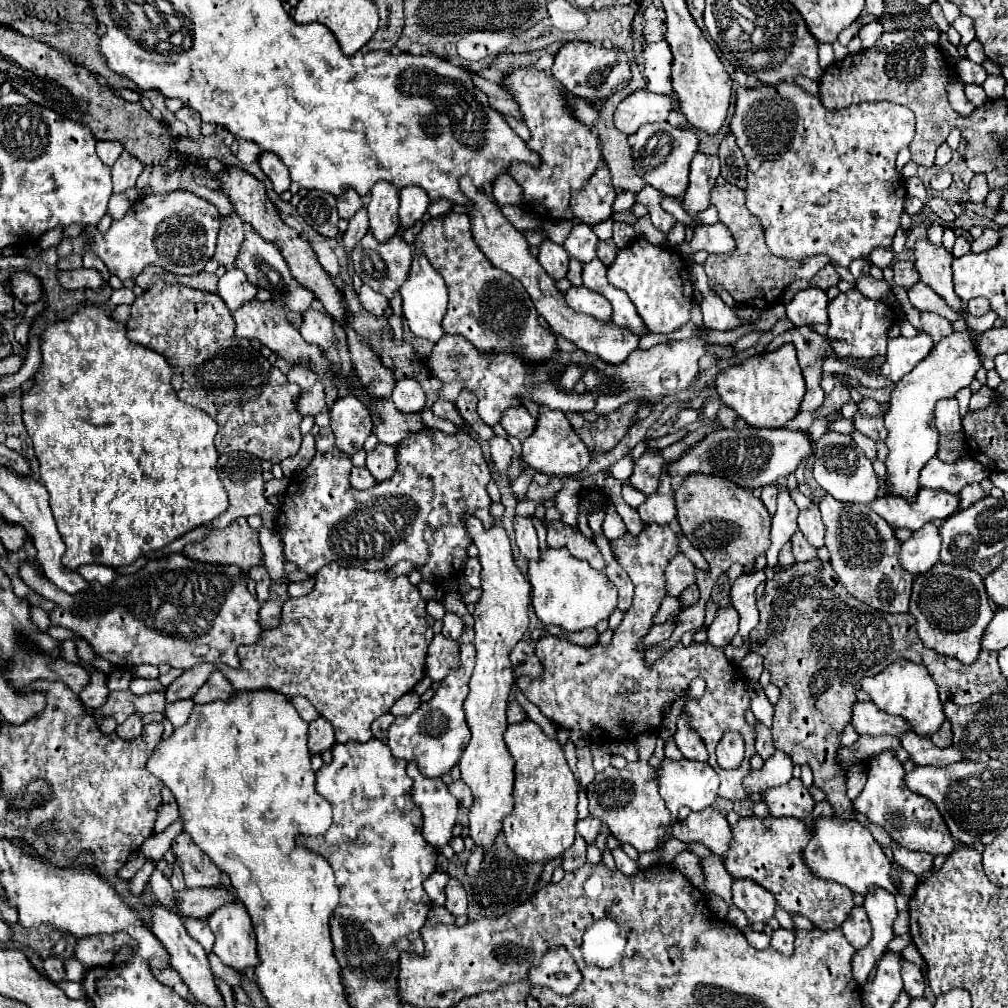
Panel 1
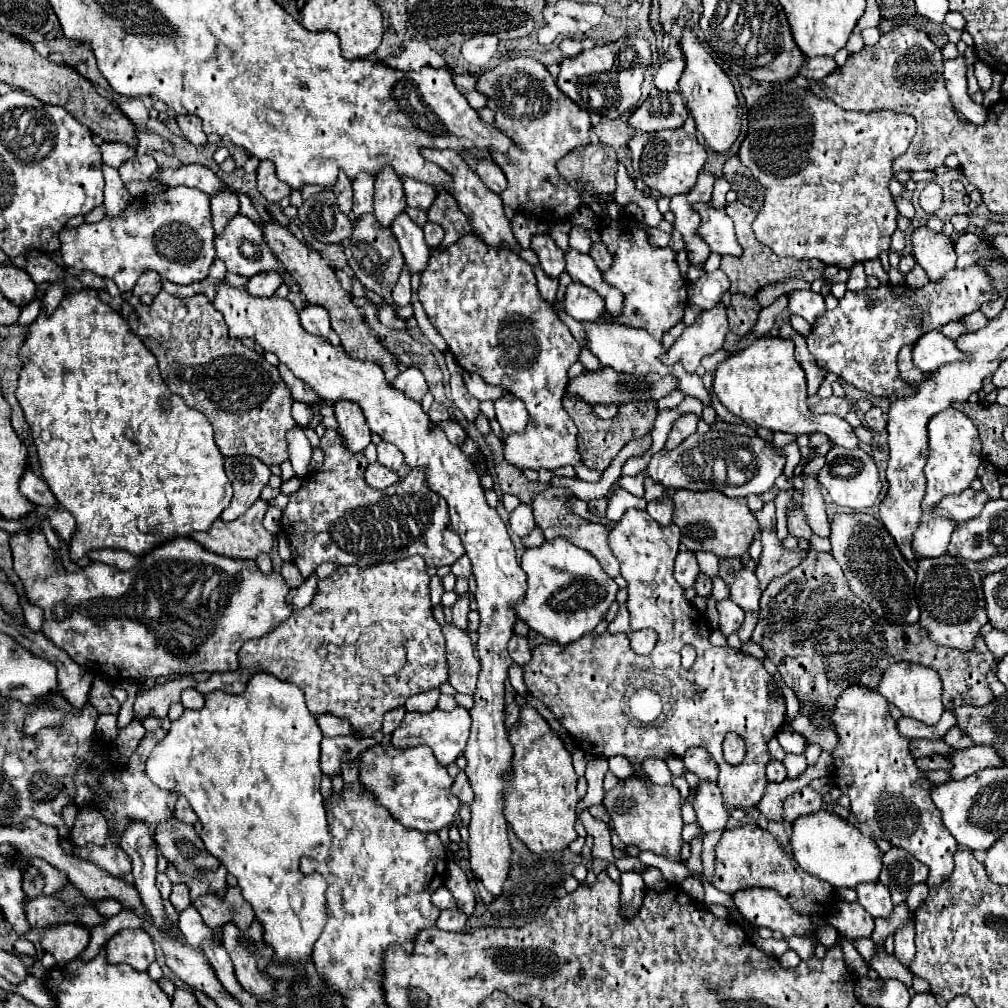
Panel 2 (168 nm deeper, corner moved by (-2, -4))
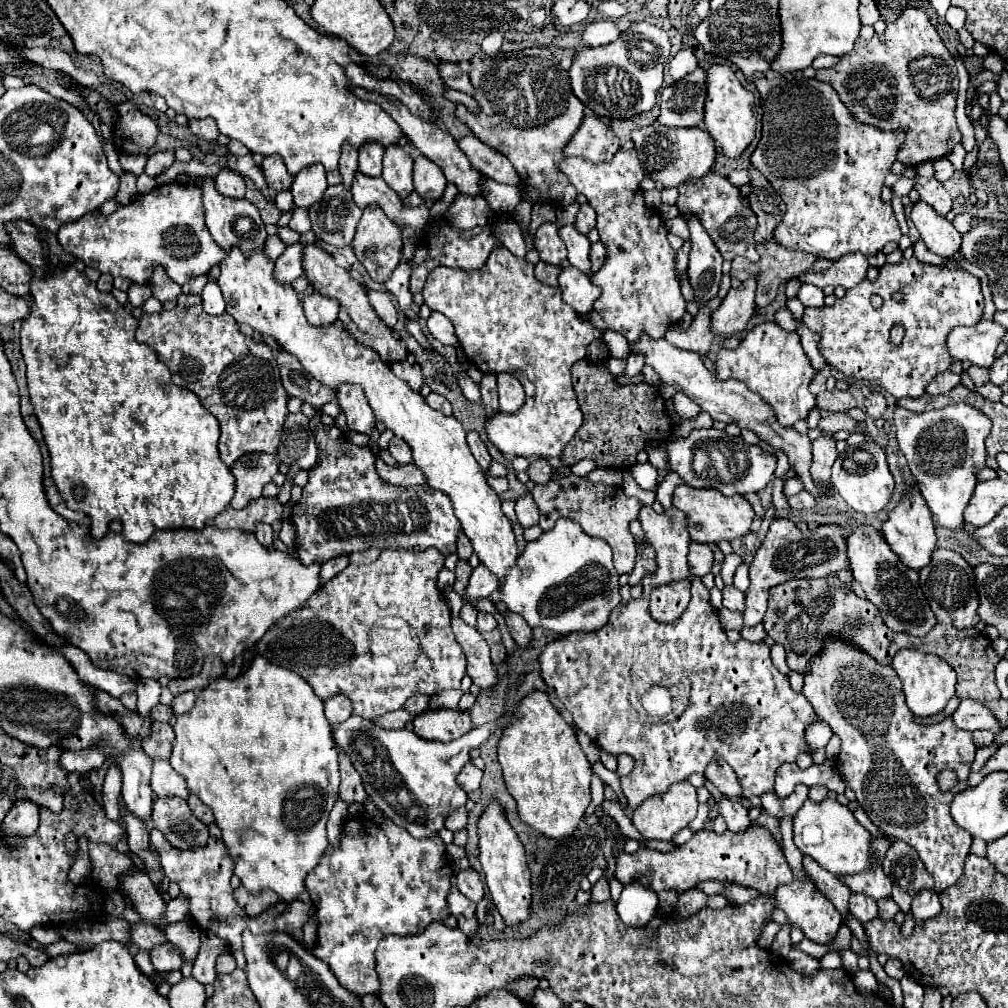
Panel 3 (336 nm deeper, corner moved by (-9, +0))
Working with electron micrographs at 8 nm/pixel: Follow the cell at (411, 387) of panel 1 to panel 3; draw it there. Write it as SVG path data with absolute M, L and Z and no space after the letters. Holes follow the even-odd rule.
M406 359L406 361L400 361L400 363L390 363L390 369L392 369L394 375L398 375L404 383L408 383L414 391L418 391L418 389L424 385L422 371L420 371L420 367L416 365L416 361L412 361L412 359Z

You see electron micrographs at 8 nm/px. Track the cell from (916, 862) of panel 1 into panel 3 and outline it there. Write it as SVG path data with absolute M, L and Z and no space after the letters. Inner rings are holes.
M894 841L884 859L884 871L892 879L892 899L900 911L908 913L914 895L922 889L932 889L934 879L924 869L918 853L904 841Z

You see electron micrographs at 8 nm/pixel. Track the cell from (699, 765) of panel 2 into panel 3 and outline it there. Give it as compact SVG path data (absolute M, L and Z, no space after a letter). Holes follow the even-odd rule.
M714 761L710 763L710 767L706 769L706 779L728 799L738 799L742 797L742 785L734 773L734 769L728 763L722 761Z

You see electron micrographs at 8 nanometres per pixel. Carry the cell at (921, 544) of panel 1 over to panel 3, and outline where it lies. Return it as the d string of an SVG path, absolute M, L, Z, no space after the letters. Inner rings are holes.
M954 403L922 413L896 409L892 423L896 427L898 447L908 461L922 497L936 515L936 521L948 529L962 529L964 507L974 493L976 475L984 467L984 441L990 433L992 421L972 405Z

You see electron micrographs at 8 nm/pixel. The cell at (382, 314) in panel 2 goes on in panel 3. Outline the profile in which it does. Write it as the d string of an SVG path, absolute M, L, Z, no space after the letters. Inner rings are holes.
M410 319L410 321L406 323L406 329L408 329L408 333L410 333L410 335L412 335L412 337L414 337L414 339L424 347L424 349L432 349L432 345L430 345L428 339L424 337L424 333L422 333L418 321L412 321L412 319Z

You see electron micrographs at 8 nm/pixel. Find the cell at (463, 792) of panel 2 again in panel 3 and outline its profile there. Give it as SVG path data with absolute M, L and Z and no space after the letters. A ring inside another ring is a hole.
M466 763L458 775L458 785L466 791L472 793L480 787L480 779L482 779L482 771L478 767L474 767L472 763Z

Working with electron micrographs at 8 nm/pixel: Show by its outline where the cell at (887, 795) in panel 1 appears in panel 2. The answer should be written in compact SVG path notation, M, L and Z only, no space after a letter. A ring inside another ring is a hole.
M847 687L843 695L837 699L837 707L831 717L833 729L839 733L839 745L833 751L833 781L841 789L841 793L849 795L851 813L859 823L869 827L875 839L885 839L891 845L909 851L915 859L925 863L929 867L929 887L939 885L953 871L953 853L957 851L957 841L943 825L939 809L933 805L929 795L931 783L915 767L915 759L909 755L909 739L903 739L899 735L895 719L887 711L887 701L879 693L867 691L865 687Z

